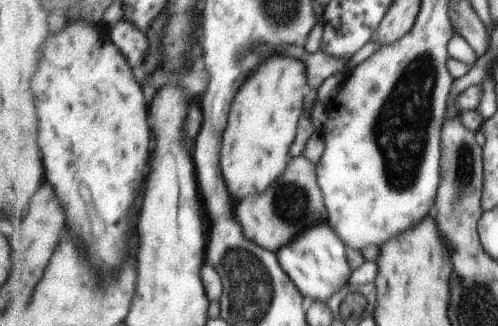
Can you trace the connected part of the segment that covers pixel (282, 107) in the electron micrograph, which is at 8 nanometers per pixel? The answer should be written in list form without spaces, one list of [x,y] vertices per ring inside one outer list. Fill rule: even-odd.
[[[282,54],[269,56],[251,75],[251,79],[239,89],[239,93],[231,105],[229,123],[227,123],[227,129],[223,135],[223,151],[221,151],[223,175],[231,189],[231,195],[237,201],[263,193],[287,169],[290,147],[298,134],[299,122],[304,109],[303,103],[305,103],[305,94],[308,89],[305,63],[295,57]]]

